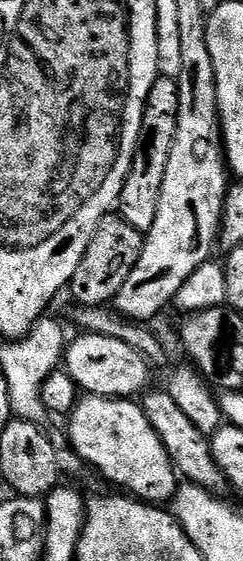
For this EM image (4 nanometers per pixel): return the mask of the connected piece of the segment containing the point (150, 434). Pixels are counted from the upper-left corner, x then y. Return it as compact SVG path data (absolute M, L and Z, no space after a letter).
M86 395L78 399L68 417L67 431L68 443L72 450L74 448L91 467L98 468L111 483L118 484L121 487L118 489L154 506L161 506L172 501L179 487L179 473L174 468L173 460L167 454L159 434L151 426L151 422L147 422L147 414L141 409L140 403L129 398Z

